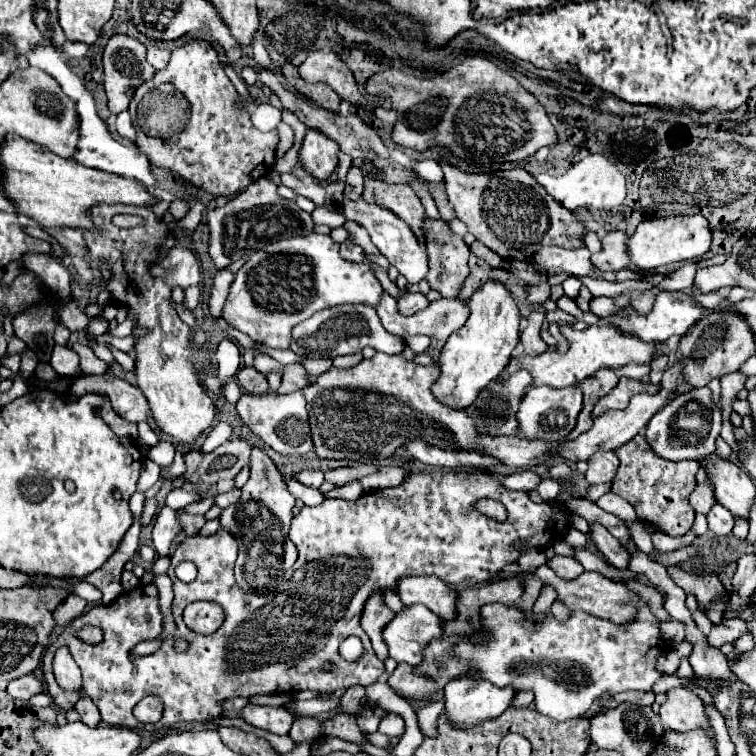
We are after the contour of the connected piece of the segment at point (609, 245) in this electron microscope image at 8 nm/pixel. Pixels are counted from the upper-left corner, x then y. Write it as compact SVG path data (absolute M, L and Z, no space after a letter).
M609 232L603 238L603 252L593 254L591 262L603 270L603 272L617 272L623 268L631 268L633 262L629 260L629 250L627 250L627 234L625 232Z

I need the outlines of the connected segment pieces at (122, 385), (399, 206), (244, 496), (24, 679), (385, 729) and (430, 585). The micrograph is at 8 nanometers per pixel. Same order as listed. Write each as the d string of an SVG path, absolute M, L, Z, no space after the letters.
M89 374L73 380L71 394L83 396L85 392L95 392L95 394L103 392L111 400L115 412L129 422L146 421L150 415L149 404L141 394L141 390L121 378L113 378L109 374L101 374L101 376Z
M367 178L365 180L365 192L363 198L369 200L371 204L381 204L383 208L389 208L413 228L413 234L421 244L425 244L425 232L423 224L427 220L425 208L419 200L419 196L413 192L411 186L407 184L385 184L377 178Z
M259 448L251 452L251 476L241 488L239 502L225 508L219 516L221 526L231 530L239 544L239 558L235 562L235 580L249 594L271 594L283 582L283 574L293 566L297 548L289 540L289 524L293 518L295 498L289 494L287 484L273 464L273 460Z
M29 674L29 676L21 676L13 682L9 682L7 692L17 700L29 700L31 696L43 692L43 684L33 674Z
M387 714L379 724L379 732L389 738L401 738L405 732L405 722L397 714Z
M409 576L397 582L397 594L405 604L425 604L441 620L449 620L455 610L457 592L437 576Z

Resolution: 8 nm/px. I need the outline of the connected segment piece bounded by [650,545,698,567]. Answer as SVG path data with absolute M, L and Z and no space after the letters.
M693 545L668 553L660 553L657 549L654 548L654 551L650 558L665 567L669 567L678 565L694 557L697 550L698 548Z

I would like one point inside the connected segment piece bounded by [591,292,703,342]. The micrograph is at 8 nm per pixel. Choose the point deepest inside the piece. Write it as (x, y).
(674, 313)

